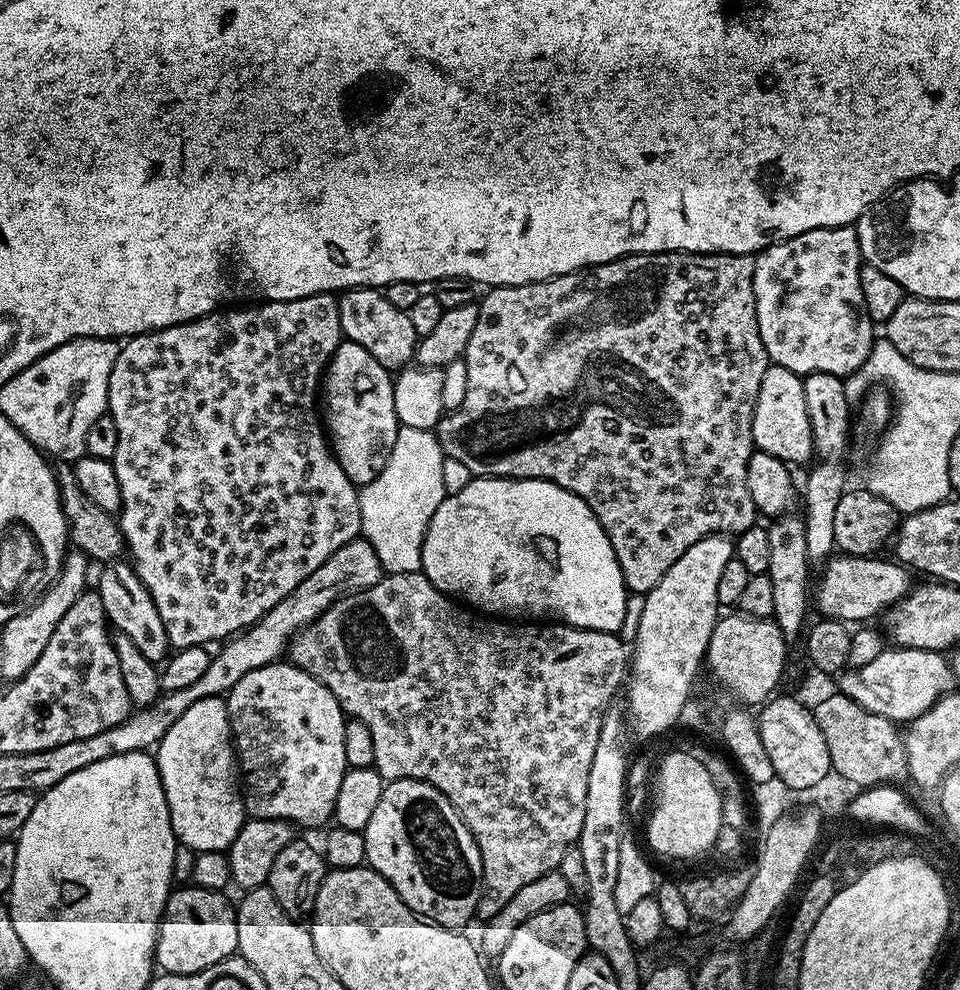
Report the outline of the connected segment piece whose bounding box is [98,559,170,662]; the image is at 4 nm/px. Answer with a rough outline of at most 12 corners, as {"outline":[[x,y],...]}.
{"outline":[[105,563],[98,591],[116,632],[142,658],[170,652],[166,626],[135,568]]}

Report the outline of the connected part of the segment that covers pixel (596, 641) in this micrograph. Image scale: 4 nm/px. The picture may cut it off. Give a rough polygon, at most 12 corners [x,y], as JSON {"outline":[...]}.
{"outline":[[423,571],[286,656],[456,807],[475,919],[579,841],[617,633]]}

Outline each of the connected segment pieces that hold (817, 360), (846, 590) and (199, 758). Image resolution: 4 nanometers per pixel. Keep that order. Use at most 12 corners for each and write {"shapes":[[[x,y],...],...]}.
{"shapes":[[[855,227],[755,257],[772,364],[848,377],[871,354]],[[836,554],[814,584],[826,620],[868,622],[914,587],[895,559]],[[224,696],[154,749],[177,841],[222,852],[246,813]]]}

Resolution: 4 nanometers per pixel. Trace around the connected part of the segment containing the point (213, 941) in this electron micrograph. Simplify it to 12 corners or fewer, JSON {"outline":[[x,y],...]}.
{"outline":[[180,886],[156,935],[161,973],[238,952],[233,901]]}

